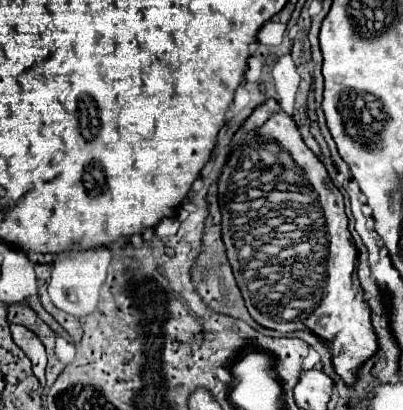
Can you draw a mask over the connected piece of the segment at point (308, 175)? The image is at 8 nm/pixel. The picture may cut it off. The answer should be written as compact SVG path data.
M268 99L250 115L232 137L230 147L232 153L218 179L222 239L252 319L282 335L310 331L320 337L328 343L334 371L346 385L354 385L360 367L378 351L378 337L370 321L370 305L364 299L364 289L356 275L358 251L348 231L342 193L330 181L322 161L302 141L294 119L274 99Z

